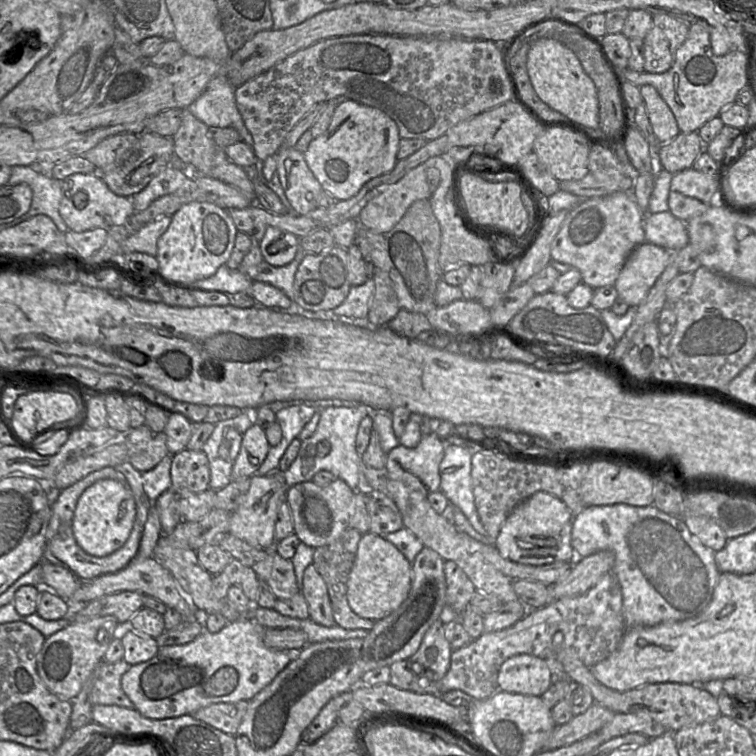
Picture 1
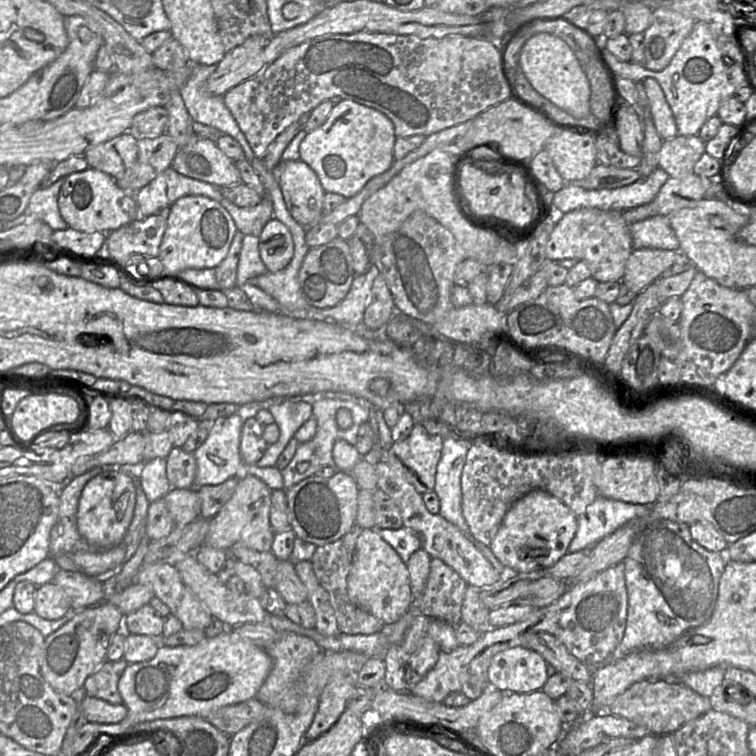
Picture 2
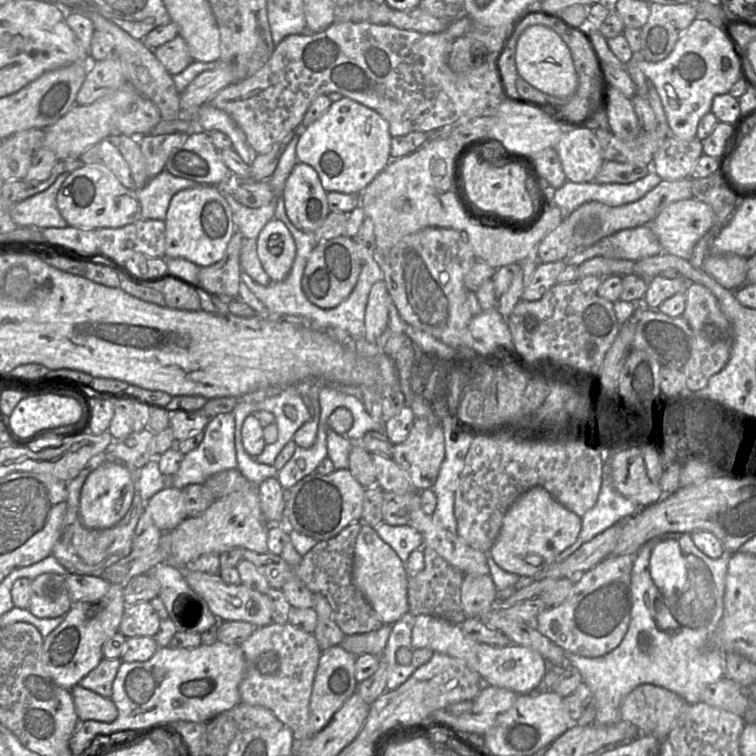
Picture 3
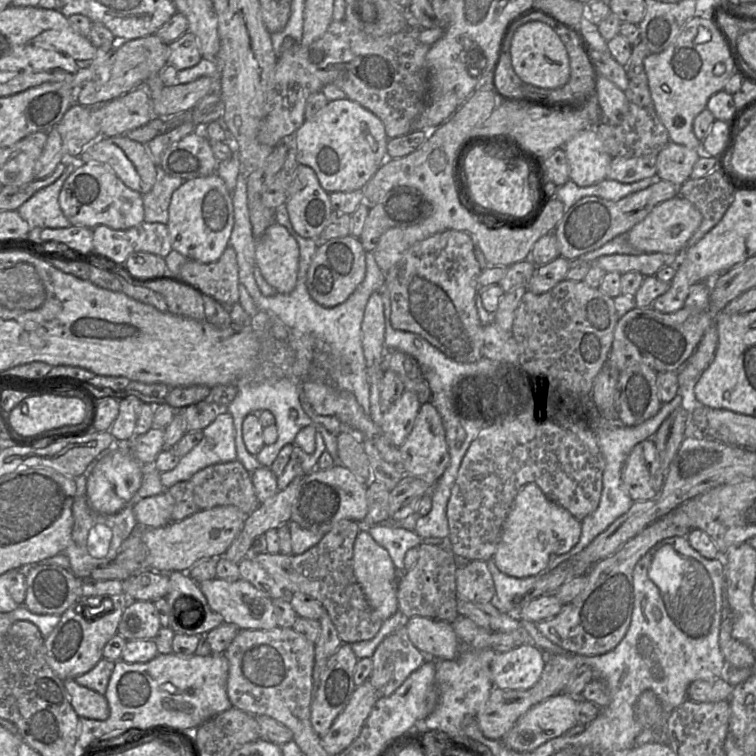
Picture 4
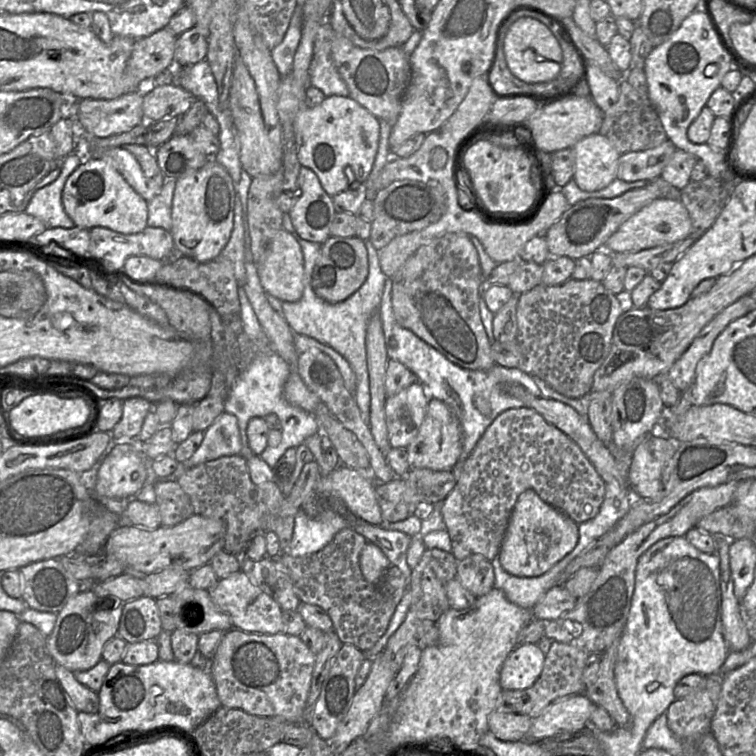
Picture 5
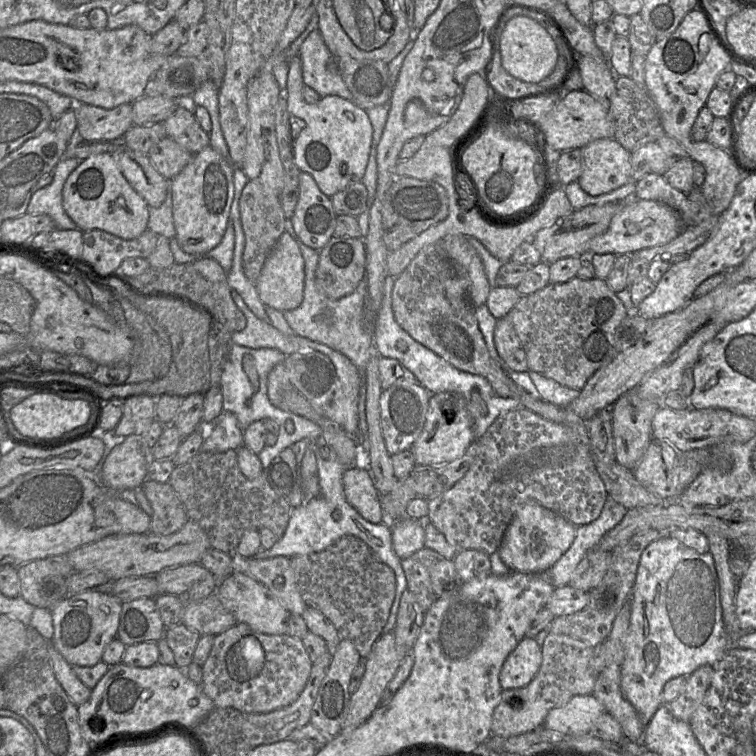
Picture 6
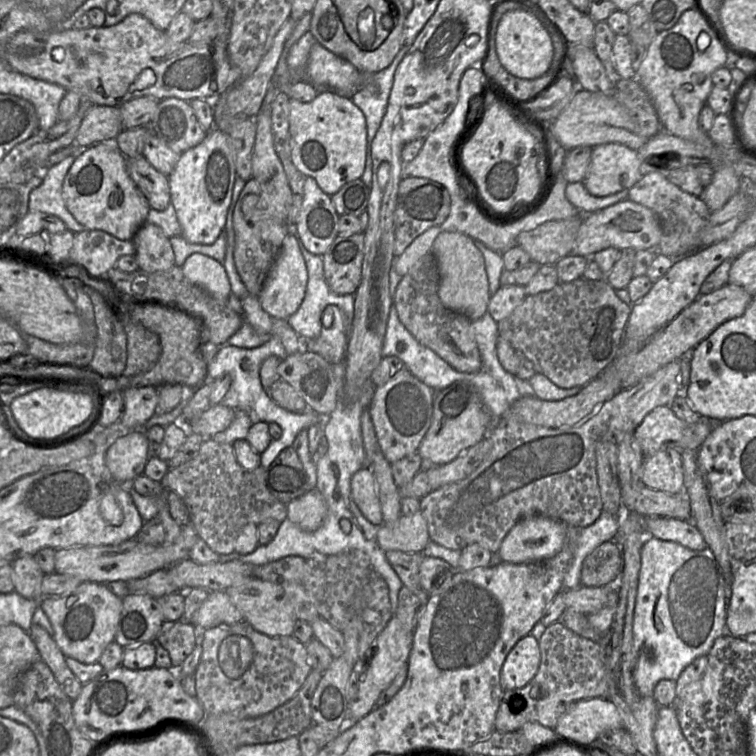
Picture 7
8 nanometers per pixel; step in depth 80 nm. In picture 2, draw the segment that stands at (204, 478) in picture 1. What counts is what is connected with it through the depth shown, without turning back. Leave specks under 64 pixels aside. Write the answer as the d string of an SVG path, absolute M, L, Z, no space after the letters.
M173 447L166 457L166 474L171 488L188 489L193 486L197 464L193 453Z

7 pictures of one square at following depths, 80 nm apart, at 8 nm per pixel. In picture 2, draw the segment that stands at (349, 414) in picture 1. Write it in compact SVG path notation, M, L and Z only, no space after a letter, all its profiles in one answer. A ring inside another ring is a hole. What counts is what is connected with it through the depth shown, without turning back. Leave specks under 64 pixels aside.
M321 398L312 405L313 416L317 421L317 430L312 440L300 443L296 449L296 453L290 463L281 471L284 482L284 489L287 490L297 483L303 481L315 473L324 466L330 466L337 470L336 464L333 460L332 450L335 442L339 439L347 441L349 444L355 446L357 443L358 430L360 425L369 420L368 407L364 407L351 400L341 400L335 398ZM340 408L348 409L352 414L353 423L348 429L340 429L336 422L336 413ZM302 462L309 462L309 466L306 471L298 472L297 465Z

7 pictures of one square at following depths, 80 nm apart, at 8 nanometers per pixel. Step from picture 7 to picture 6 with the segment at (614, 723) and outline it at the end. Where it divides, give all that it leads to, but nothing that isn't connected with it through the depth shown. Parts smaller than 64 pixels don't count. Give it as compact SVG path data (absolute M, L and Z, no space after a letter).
M593 694L573 696L563 706L549 711L543 726L567 736L586 735L605 707Z

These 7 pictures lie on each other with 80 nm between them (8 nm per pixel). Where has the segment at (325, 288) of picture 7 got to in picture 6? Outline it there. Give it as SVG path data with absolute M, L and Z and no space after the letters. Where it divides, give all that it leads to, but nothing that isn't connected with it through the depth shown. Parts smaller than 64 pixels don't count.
M285 218L285 231L297 242L304 259L304 297L296 309L284 311L284 318L293 331L302 337L320 342L347 356L358 368L362 378L371 355L375 352L373 323L367 320L366 299L367 283L363 279L350 294L332 299L321 292L316 284L316 268L319 251L305 245L296 234L290 219Z

